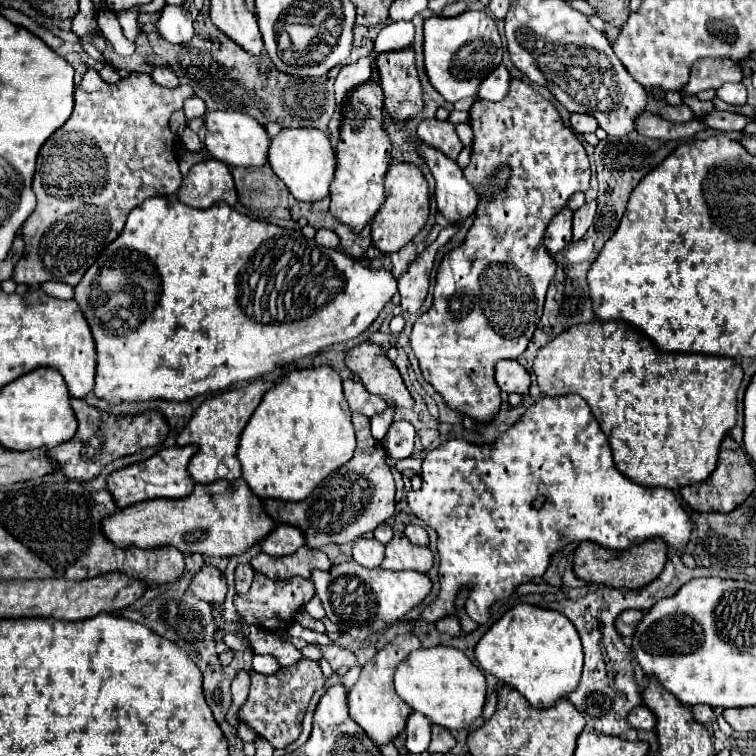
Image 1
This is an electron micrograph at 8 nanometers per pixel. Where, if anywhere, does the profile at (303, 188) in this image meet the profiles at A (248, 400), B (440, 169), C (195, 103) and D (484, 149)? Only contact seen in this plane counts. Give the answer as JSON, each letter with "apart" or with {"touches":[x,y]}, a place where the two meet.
{"A":"apart","B":"apart","C":"apart","D":"apart"}

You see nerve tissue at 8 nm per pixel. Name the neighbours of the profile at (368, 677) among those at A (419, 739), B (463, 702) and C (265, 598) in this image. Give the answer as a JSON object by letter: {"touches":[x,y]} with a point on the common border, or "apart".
{"A":{"touches":[407,720]},"B":{"touches":[393,682]},"C":"apart"}

